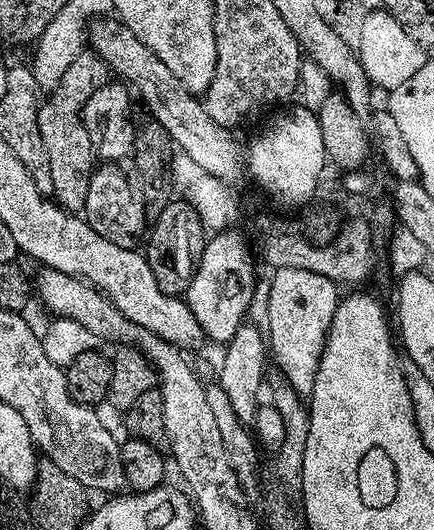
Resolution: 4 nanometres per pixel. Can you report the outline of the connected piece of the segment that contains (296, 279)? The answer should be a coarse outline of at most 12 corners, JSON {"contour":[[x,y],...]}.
{"contour":[[280,268],[266,296],[268,352],[308,398],[339,285]]}

